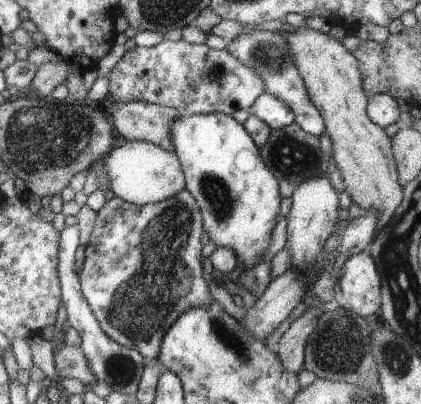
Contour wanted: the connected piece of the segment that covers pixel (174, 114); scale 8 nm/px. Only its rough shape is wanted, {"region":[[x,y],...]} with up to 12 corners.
{"region":[[109,103],[117,136],[174,151],[178,109]]}

